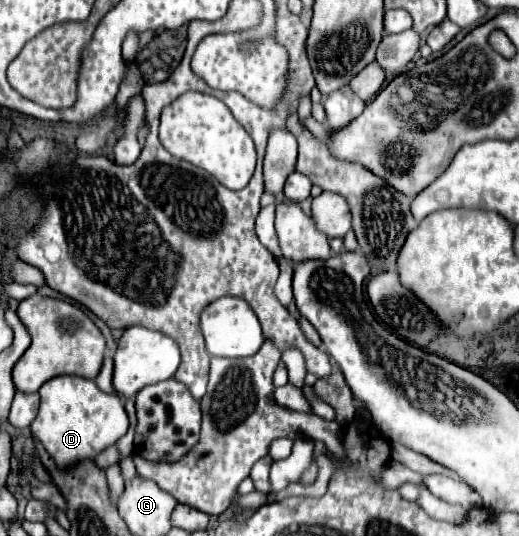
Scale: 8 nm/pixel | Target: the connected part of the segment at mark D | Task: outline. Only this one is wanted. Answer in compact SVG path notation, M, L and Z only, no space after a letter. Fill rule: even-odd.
M57 376L39 388L39 396L41 406L31 424L31 434L43 444L61 470L81 460L93 460L95 454L115 444L129 428L123 400L101 392L93 380L79 376Z

